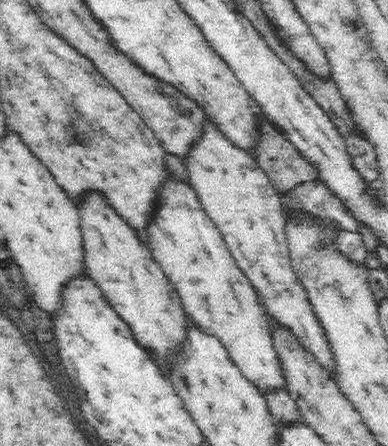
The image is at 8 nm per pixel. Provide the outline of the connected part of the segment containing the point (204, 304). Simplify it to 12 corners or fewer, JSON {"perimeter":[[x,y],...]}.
{"perimeter":[[199,195],[146,233],[191,322],[261,391],[285,385],[264,305]]}

